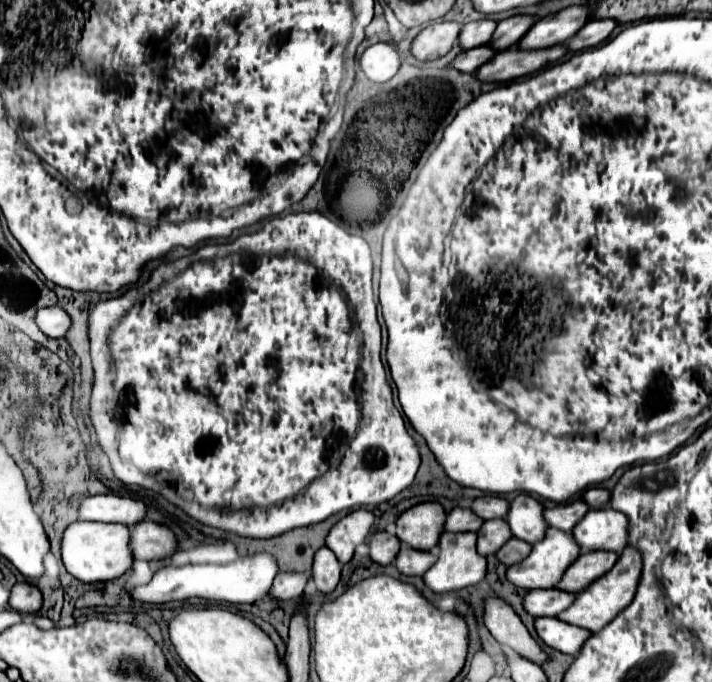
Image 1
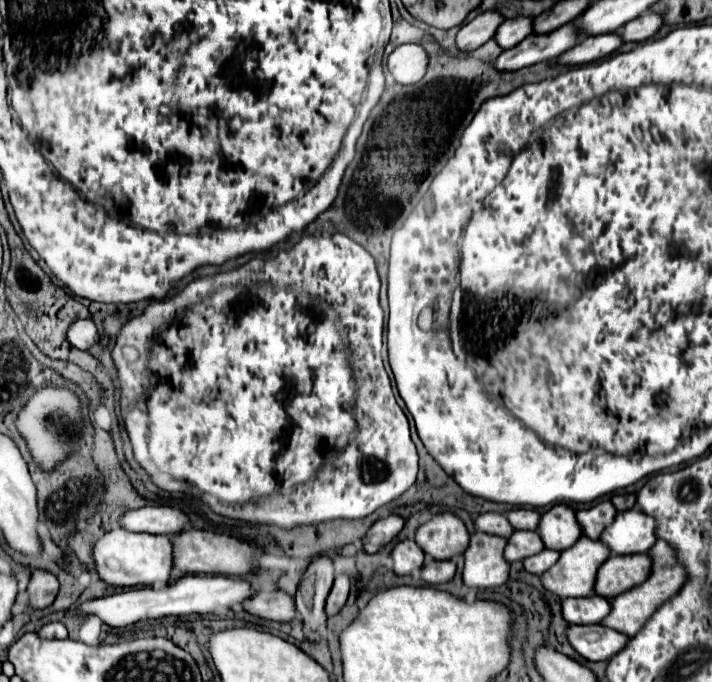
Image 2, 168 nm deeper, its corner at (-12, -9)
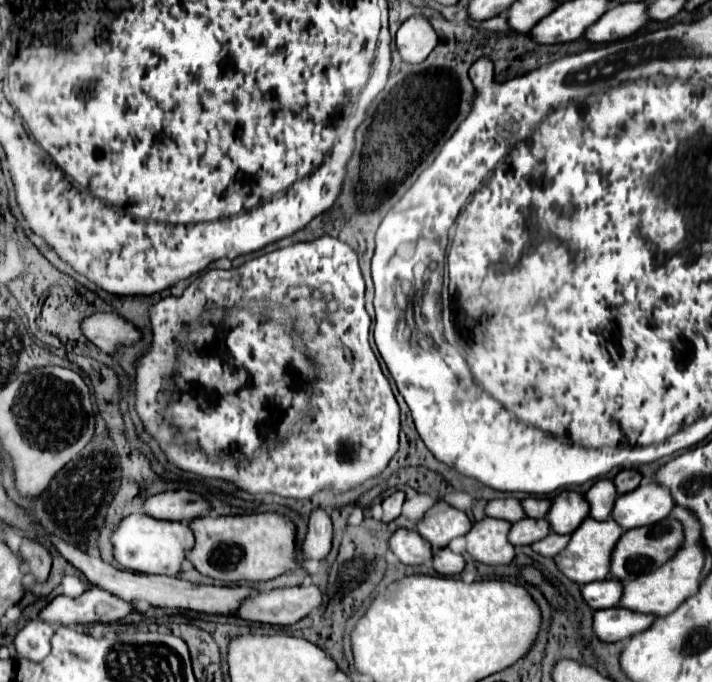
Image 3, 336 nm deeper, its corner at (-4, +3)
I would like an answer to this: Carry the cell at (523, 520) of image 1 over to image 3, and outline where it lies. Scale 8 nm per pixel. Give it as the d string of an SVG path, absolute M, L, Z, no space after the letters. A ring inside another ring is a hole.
M564 490L552 498L546 518L556 534L572 534L580 526L580 520L588 516L588 510L588 502L582 494Z

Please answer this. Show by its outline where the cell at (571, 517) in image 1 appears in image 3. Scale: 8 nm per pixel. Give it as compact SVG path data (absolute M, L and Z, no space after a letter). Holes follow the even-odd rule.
M598 480L586 494L586 502L590 504L590 516L594 520L608 520L614 500L616 500L616 488L612 480Z

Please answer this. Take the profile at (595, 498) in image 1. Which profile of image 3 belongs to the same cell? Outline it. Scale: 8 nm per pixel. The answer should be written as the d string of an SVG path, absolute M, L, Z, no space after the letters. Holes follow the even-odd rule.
M620 470L620 474L614 478L614 486L618 490L618 494L626 494L626 492L632 492L634 488L640 486L640 472L636 470Z

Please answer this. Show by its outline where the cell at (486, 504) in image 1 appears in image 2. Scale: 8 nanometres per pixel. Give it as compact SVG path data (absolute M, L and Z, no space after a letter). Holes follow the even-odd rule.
M518 508L518 510L508 512L508 520L514 526L514 530L536 530L540 522L540 514L536 510Z

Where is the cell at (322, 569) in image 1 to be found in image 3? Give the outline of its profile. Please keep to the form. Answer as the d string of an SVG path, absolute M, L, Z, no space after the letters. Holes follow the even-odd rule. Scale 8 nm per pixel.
M314 584L270 590L248 598L236 612L244 620L290 626L322 604L322 590Z

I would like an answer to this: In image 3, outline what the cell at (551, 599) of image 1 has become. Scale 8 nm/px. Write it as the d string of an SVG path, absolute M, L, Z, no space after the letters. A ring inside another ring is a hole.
M606 578L604 582L590 582L590 584L580 586L580 594L592 610L616 606L620 600L620 590L622 586L614 578Z

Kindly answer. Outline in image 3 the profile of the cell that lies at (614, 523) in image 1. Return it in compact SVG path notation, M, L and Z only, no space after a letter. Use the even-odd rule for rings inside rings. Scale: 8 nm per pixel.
M642 482L640 488L616 498L610 518L620 524L622 530L632 530L664 520L672 508L674 502L670 492L658 484Z

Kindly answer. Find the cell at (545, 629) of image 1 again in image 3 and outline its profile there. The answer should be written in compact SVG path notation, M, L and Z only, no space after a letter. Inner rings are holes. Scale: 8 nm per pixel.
M606 608L594 612L594 636L602 642L620 642L636 632L642 632L652 624L654 616L644 616L638 612L626 612L624 608Z

